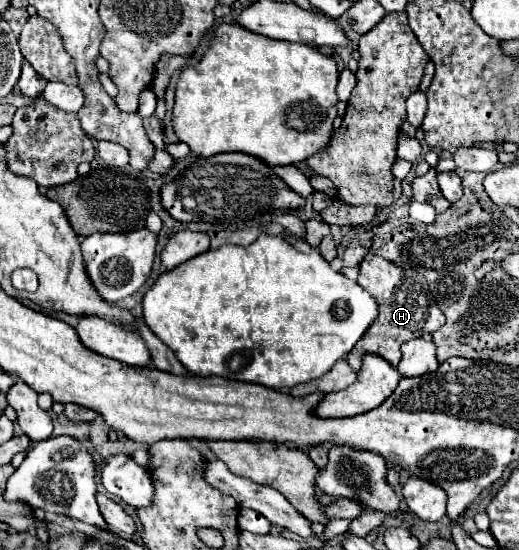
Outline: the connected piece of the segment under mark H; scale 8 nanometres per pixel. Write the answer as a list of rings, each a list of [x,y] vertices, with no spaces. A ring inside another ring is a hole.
[[[373,253],[365,255],[365,259],[361,261],[359,267],[361,267],[361,273],[359,273],[357,283],[365,291],[369,291],[371,297],[377,301],[379,315],[369,325],[365,335],[357,341],[355,349],[351,349],[351,353],[347,355],[347,361],[355,371],[359,371],[361,363],[363,363],[363,355],[377,353],[383,359],[387,359],[393,367],[397,367],[397,363],[401,359],[401,345],[405,341],[409,341],[411,337],[425,337],[425,335],[437,331],[439,327],[443,327],[445,315],[435,305],[435,301],[429,299],[425,279],[417,277],[413,271],[405,271],[399,265],[395,265],[383,257],[377,257]]]

